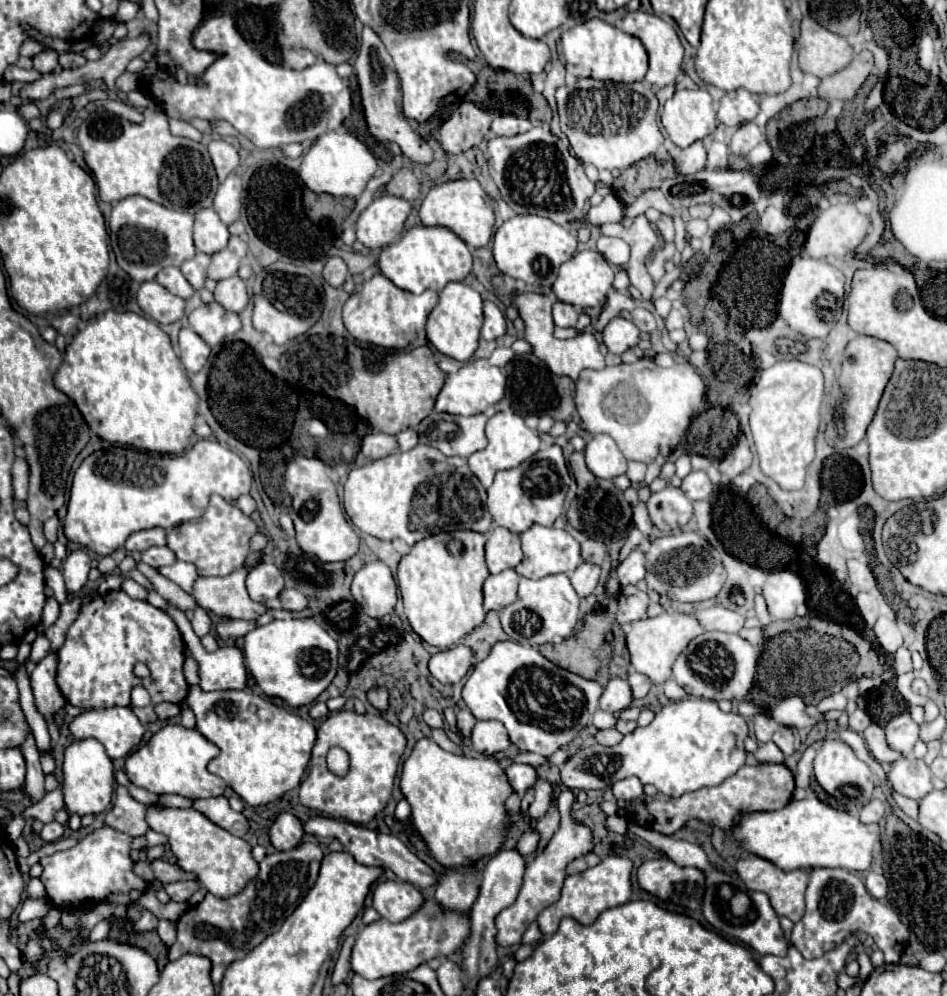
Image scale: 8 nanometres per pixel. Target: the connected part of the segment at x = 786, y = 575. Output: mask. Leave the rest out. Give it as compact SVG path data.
M779 570L769 574L763 586L763 596L773 620L789 620L795 616L797 606L805 602L807 594L797 574L789 570Z

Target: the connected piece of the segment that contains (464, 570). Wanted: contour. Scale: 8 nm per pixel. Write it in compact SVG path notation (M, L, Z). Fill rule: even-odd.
M459 530L455 534L439 532L419 540L415 546L411 546L411 552L401 558L397 568L397 582L405 604L405 614L409 618L413 632L417 632L421 640L425 640L427 644L437 648L449 648L485 620L483 590L481 590L485 578L489 576L489 570L485 566L485 552L483 552L485 540L487 540L485 534L473 530Z

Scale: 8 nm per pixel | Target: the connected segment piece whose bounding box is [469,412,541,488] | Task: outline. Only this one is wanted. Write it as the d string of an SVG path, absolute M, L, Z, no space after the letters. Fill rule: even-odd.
M497 412L495 416L489 418L487 422L487 448L475 452L469 456L469 468L471 472L479 478L479 482L489 488L489 478L493 478L495 472L499 470L509 470L509 468L517 468L521 462L525 462L527 458L531 458L539 446L541 446L541 438L537 430L531 430L521 416L517 414L509 414L509 412Z

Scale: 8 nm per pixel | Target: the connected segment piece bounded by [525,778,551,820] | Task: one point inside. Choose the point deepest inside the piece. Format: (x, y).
(540, 803)

